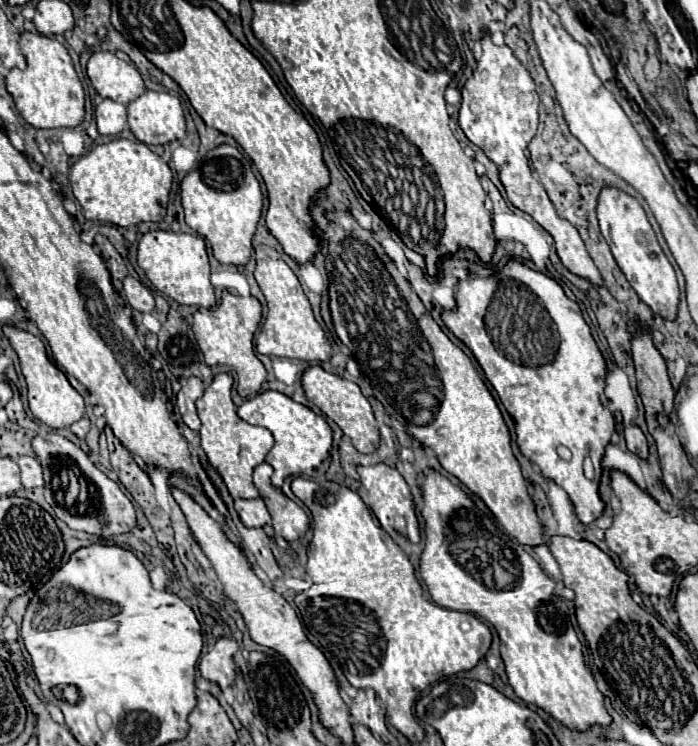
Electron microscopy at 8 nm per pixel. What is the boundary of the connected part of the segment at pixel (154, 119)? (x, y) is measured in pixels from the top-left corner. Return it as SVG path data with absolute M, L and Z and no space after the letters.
M146 90L142 96L130 102L128 126L146 146L182 140L186 134L182 104L168 92Z

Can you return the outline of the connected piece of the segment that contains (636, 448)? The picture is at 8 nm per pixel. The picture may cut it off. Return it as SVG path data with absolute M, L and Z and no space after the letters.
M624 424L624 436L626 436L628 450L634 452L634 454L638 454L642 459L647 459L648 444L646 444L644 432L636 424Z

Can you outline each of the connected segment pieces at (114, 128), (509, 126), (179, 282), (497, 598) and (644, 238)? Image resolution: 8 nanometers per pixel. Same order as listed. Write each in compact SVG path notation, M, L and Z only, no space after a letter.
M102 100L96 106L94 116L96 116L98 132L106 134L106 136L120 134L126 126L126 106L118 104L114 100Z
M484 36L480 44L482 44L482 58L478 60L472 78L466 82L462 90L460 126L464 134L472 144L480 146L486 152L486 156L500 166L500 180L506 188L510 202L522 212L530 214L554 238L556 252L562 264L572 274L590 280L592 284L602 284L602 278L598 276L598 268L594 266L590 254L586 252L584 242L578 236L578 230L556 214L546 190L532 176L528 166L526 146L534 138L538 128L540 98L536 92L536 84L532 82L528 70L520 64L520 60L512 54L508 46L492 44L490 36Z
M154 230L140 238L138 244L138 266L144 270L148 280L168 298L178 304L192 306L214 306L216 296L210 284L210 264L206 254L206 244L200 236L176 234L166 230Z
M430 468L424 474L422 484L422 518L424 518L424 550L420 556L420 576L428 586L430 598L444 608L472 612L490 624L494 624L500 636L500 654L506 666L508 682L516 696L524 702L540 706L544 712L574 730L586 730L594 724L608 726L612 722L604 708L604 696L596 688L592 674L584 664L582 644L572 628L568 606L564 598L554 596L554 580L550 580L540 564L524 550L522 544L508 532L504 532L494 514L478 506L478 502L466 494L460 486L452 484L446 476Z
M604 188L598 198L598 220L602 236L606 238L620 270L624 272L630 286L636 290L640 300L650 306L650 310L664 320L676 320L678 302L680 302L680 290L676 282L674 268L666 254L662 252L656 234L646 218L644 208L638 204L636 198L628 196L622 190L616 188Z

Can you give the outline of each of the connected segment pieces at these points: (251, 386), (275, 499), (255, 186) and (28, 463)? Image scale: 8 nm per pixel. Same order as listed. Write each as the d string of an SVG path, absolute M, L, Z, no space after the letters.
M222 292L222 302L216 308L194 312L192 330L204 354L206 364L208 366L216 366L216 364L232 366L238 374L238 394L242 398L250 398L258 394L262 388L262 382L266 380L264 364L254 356L254 346L252 346L252 338L254 338L260 318L262 318L262 306L254 296L242 298L230 292Z
M262 462L260 466L254 468L254 486L260 492L260 498L266 502L274 530L280 532L280 536L286 542L294 542L308 530L310 518L296 502L286 498L280 488L270 484L270 476L272 476L272 466Z
M222 144L210 150L180 182L180 198L186 214L186 224L198 232L210 246L212 254L222 264L244 266L252 254L252 236L262 214L262 190L256 180L250 160L234 146Z
M20 456L18 458L18 466L20 466L20 478L24 488L38 488L44 486L44 478L42 478L42 466L36 458L30 456Z

